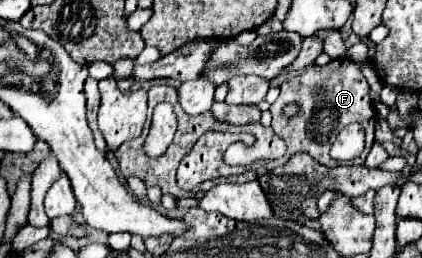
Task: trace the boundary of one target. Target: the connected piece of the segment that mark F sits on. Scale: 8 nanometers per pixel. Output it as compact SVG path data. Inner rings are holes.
M333 59L325 67L311 65L301 75L295 75L295 77L287 79L285 83L281 83L279 89L281 89L281 95L271 105L271 115L273 115L271 127L285 141L287 153L277 161L261 161L261 163L257 163L259 167L273 169L277 165L287 163L289 157L293 157L295 153L307 153L321 165L337 167L341 163L333 161L329 157L329 149L331 149L337 133L349 123L361 123L365 127L365 133L367 133L365 153L369 153L369 149L373 145L373 125L377 121L377 115L375 115L373 103L369 99L369 83L355 63L351 63L349 59ZM289 103L299 105L299 113L293 117L287 117L283 113L283 109ZM305 107L309 107L309 111L305 111Z

